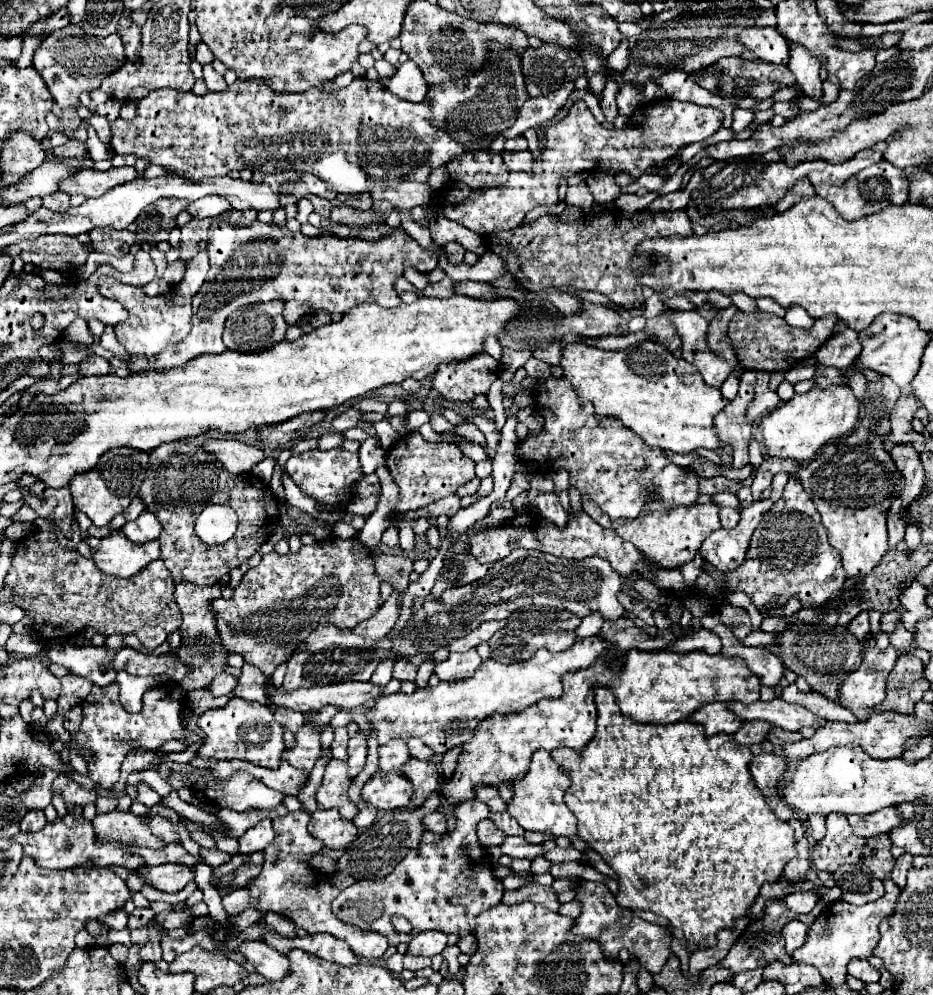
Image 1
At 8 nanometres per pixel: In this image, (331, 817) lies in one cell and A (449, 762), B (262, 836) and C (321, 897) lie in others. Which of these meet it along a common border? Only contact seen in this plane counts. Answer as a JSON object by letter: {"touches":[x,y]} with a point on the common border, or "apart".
{"A":"apart","B":"apart","C":{"touches":[313,835]}}

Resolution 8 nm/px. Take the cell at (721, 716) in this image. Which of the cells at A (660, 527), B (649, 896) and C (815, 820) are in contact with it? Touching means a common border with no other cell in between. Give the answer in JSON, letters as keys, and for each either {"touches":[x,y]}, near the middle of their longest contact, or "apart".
{"A":"apart","B":{"touches":[703,729]},"C":"apart"}

